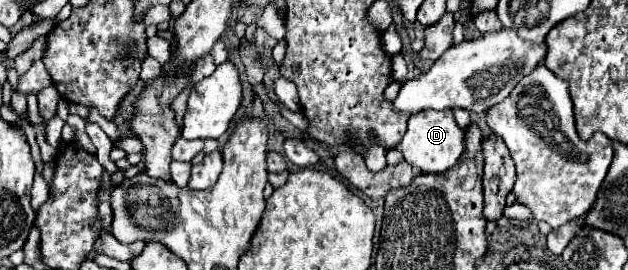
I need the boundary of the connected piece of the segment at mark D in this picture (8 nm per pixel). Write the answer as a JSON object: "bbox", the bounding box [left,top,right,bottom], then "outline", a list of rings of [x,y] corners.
{"bbox":[397,110,465,172],"outline":[[[453,110],[443,112],[419,112],[419,116],[409,118],[407,134],[403,136],[397,150],[403,154],[405,162],[421,168],[423,172],[445,172],[457,164],[461,152],[465,150],[463,144],[463,130],[457,126],[453,118]]]}

